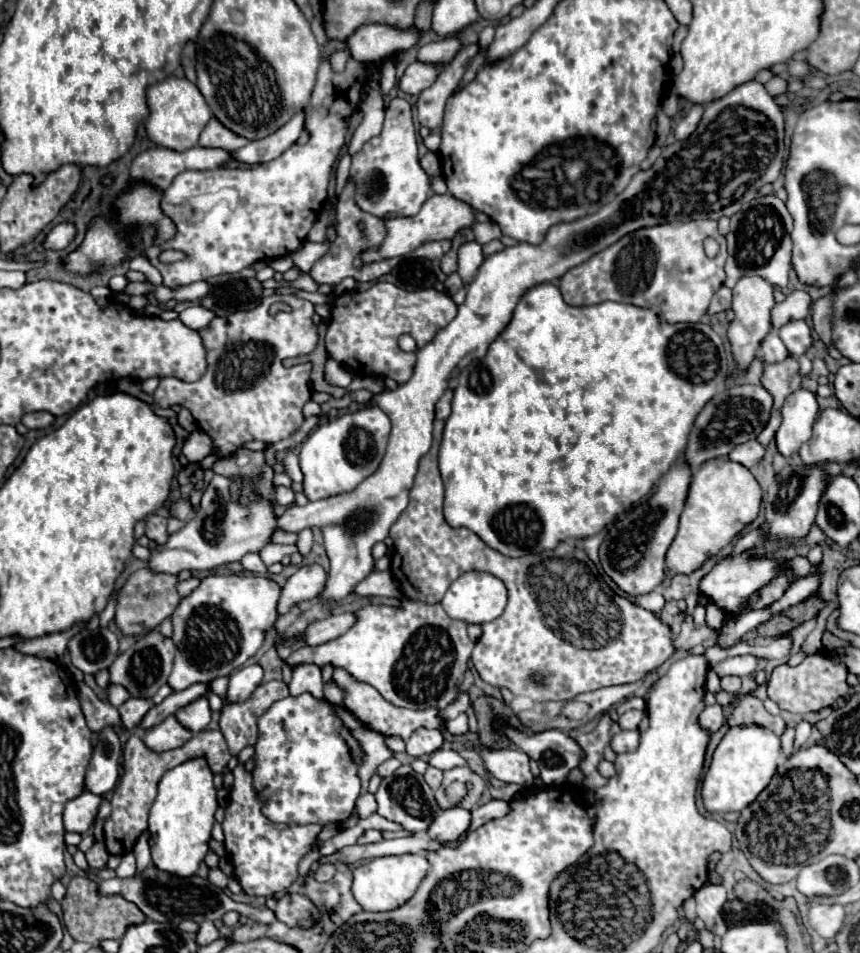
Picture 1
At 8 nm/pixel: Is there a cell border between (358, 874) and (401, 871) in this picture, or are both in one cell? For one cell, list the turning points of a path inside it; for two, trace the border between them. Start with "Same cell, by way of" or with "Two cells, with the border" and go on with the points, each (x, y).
Same cell, by way of (380, 876)

